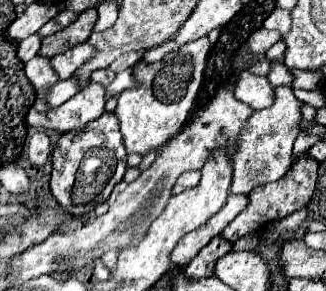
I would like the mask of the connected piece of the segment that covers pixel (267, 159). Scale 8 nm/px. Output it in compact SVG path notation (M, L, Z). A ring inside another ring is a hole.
M279 86L275 90L275 104L255 112L253 118L249 118L247 128L241 132L237 140L237 152L233 156L233 194L249 194L257 186L279 180L289 170L293 142L299 134L303 104L305 102L293 96L291 86Z

